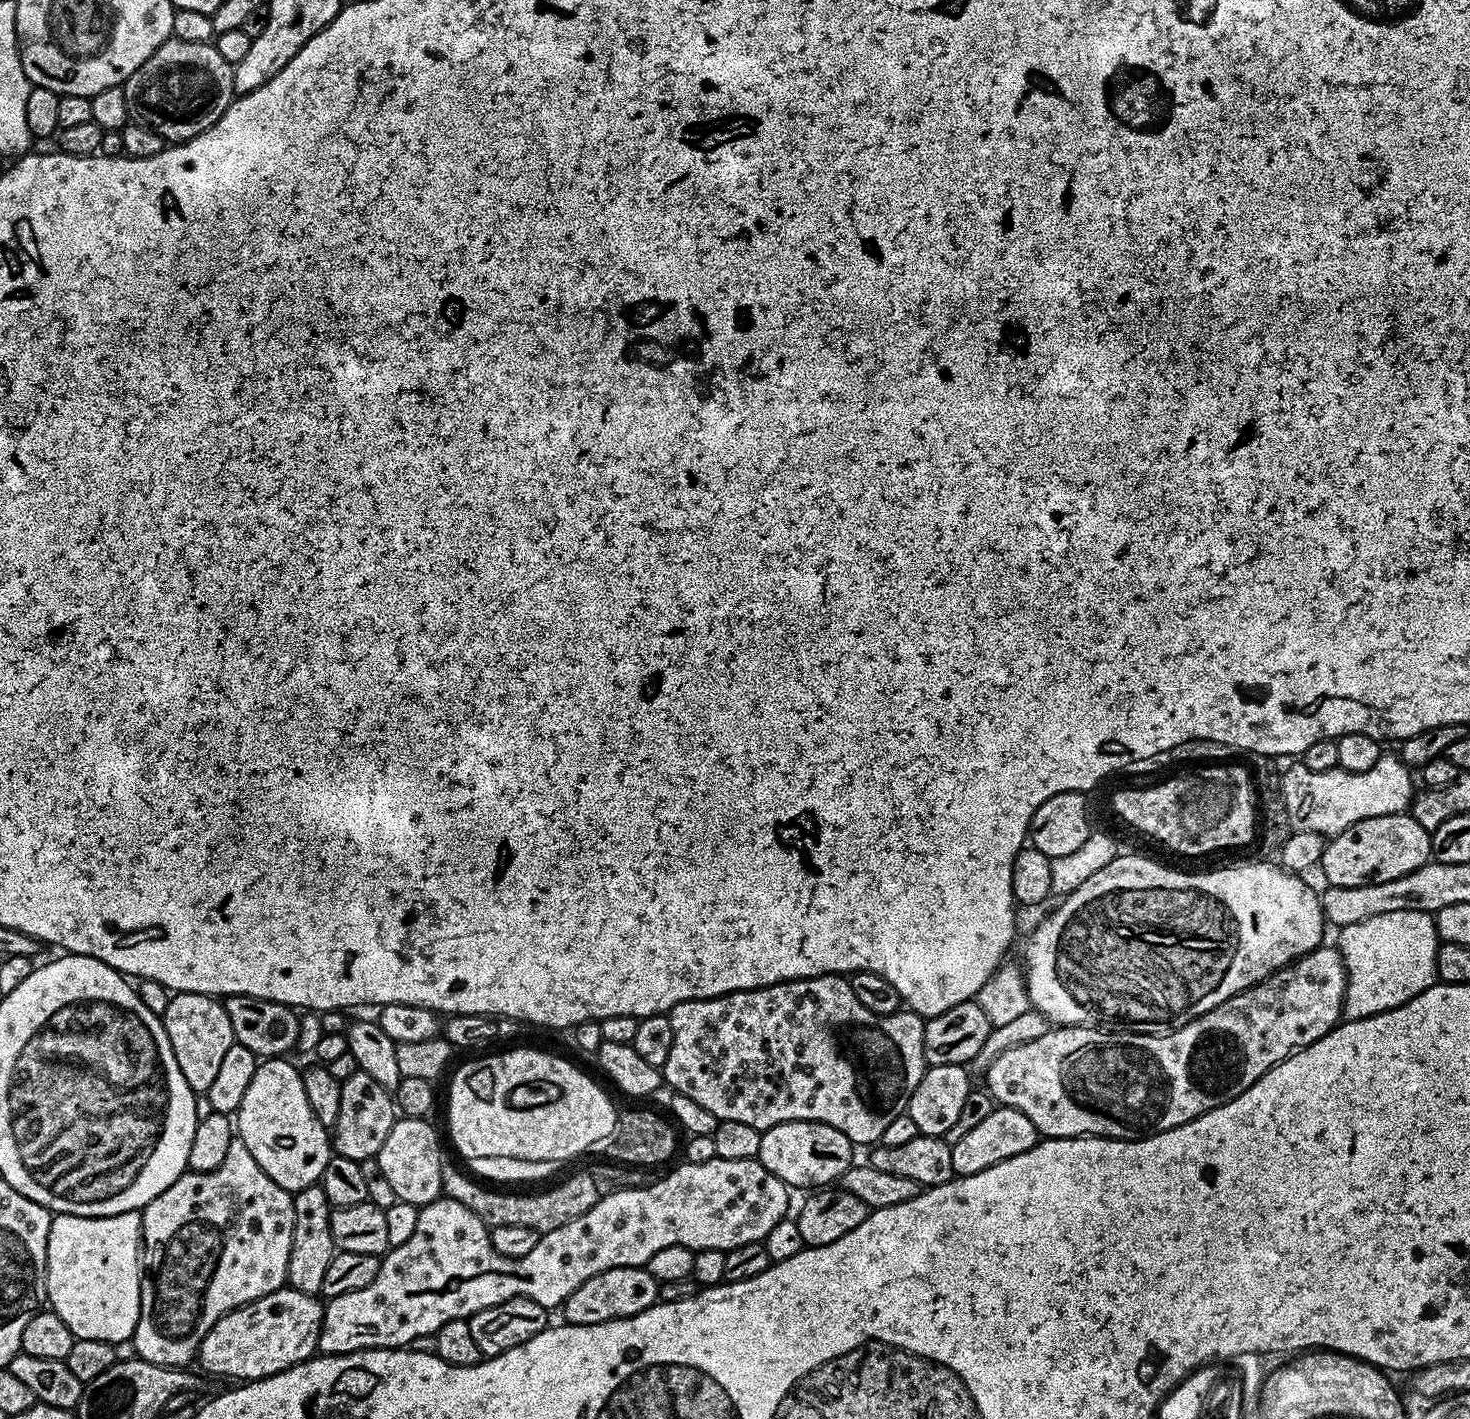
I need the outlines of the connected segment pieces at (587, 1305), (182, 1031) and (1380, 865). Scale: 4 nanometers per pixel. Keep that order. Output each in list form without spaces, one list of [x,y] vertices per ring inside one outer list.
[[[647,1267],[602,1270],[594,1274],[594,1278],[586,1278],[586,1282],[564,1300],[563,1319],[569,1324],[597,1324],[642,1314],[642,1310],[660,1300],[660,1285],[660,1281],[648,1273]]]
[[[178,992],[169,995],[163,1014],[164,1029],[170,1038],[174,1058],[178,1058],[178,1070],[195,1093],[207,1093],[210,1082],[218,1074],[222,1057],[234,1043],[234,1030],[230,1018],[226,1018],[223,1003],[217,997],[197,992]]]
[[[1407,811],[1395,812],[1394,814],[1382,814],[1381,816],[1363,816],[1358,822],[1354,822],[1346,830],[1339,832],[1337,836],[1331,837],[1325,843],[1324,853],[1320,859],[1318,868],[1319,871],[1324,871],[1324,876],[1329,885],[1334,887],[1358,887],[1366,886],[1367,884],[1372,883],[1384,883],[1384,882],[1393,882],[1395,879],[1402,878],[1403,875],[1408,875],[1414,870],[1418,870],[1419,867],[1422,867],[1424,864],[1427,864],[1432,860],[1432,833],[1428,832],[1418,821],[1415,820]]]

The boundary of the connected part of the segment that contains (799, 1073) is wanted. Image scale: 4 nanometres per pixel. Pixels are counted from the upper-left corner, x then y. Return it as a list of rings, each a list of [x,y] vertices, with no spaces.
[[[840,974],[812,976],[809,980],[787,980],[765,988],[742,990],[725,996],[682,1002],[673,1006],[667,1015],[670,1018],[670,1030],[674,1030],[674,1043],[670,1046],[670,1055],[666,1058],[662,1069],[663,1083],[667,1087],[669,1084],[675,1095],[690,1098],[693,1102],[698,1102],[698,1106],[710,1110],[710,1114],[714,1114],[717,1122],[722,1120],[742,1122],[746,1126],[754,1126],[754,1130],[760,1133],[786,1122],[809,1120],[819,1124],[829,1124],[834,1126],[834,1130],[842,1130],[842,1134],[846,1134],[846,1138],[852,1141],[853,1145],[875,1145],[882,1138],[886,1126],[890,1126],[894,1118],[907,1113],[910,1094],[914,1094],[918,1082],[922,1082],[924,1077],[926,1065],[922,1038],[924,1037],[925,1017],[911,1010],[901,1010],[889,1016],[879,1016],[866,1010],[866,1006],[858,1002],[858,994],[854,994],[851,983]]]

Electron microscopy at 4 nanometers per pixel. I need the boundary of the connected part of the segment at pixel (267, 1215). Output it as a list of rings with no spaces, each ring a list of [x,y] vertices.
[[[233,1138],[230,1142],[230,1150],[226,1150],[226,1158],[222,1166],[218,1166],[209,1172],[193,1172],[185,1170],[183,1174],[154,1202],[147,1204],[140,1212],[140,1238],[142,1241],[142,1275],[140,1277],[140,1317],[138,1326],[134,1330],[131,1340],[136,1347],[136,1355],[146,1362],[154,1362],[158,1366],[167,1368],[184,1368],[185,1366],[197,1359],[200,1351],[202,1338],[227,1312],[232,1312],[235,1308],[240,1308],[248,1304],[251,1300],[262,1298],[274,1290],[285,1287],[288,1278],[288,1259],[290,1258],[290,1246],[292,1245],[292,1231],[294,1230],[294,1202],[292,1201],[293,1193],[288,1192],[278,1182],[274,1182],[254,1162],[254,1154],[246,1150],[246,1146],[238,1138]]]

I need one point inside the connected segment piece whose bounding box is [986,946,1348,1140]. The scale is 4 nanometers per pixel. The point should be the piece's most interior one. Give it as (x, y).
(1073, 1081)

